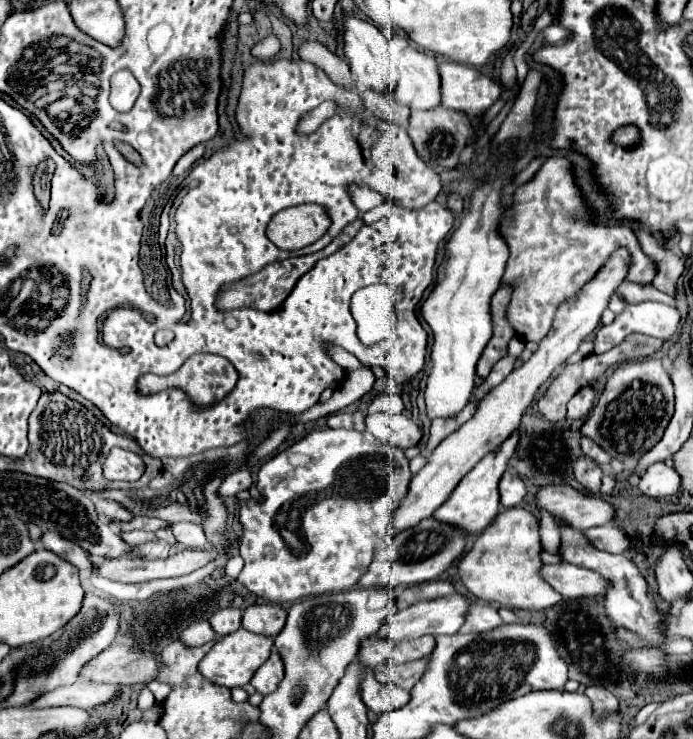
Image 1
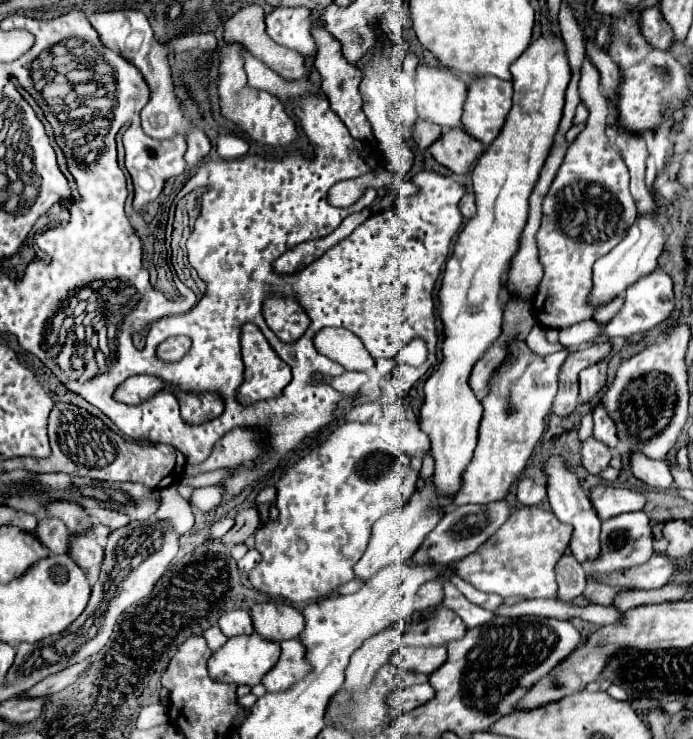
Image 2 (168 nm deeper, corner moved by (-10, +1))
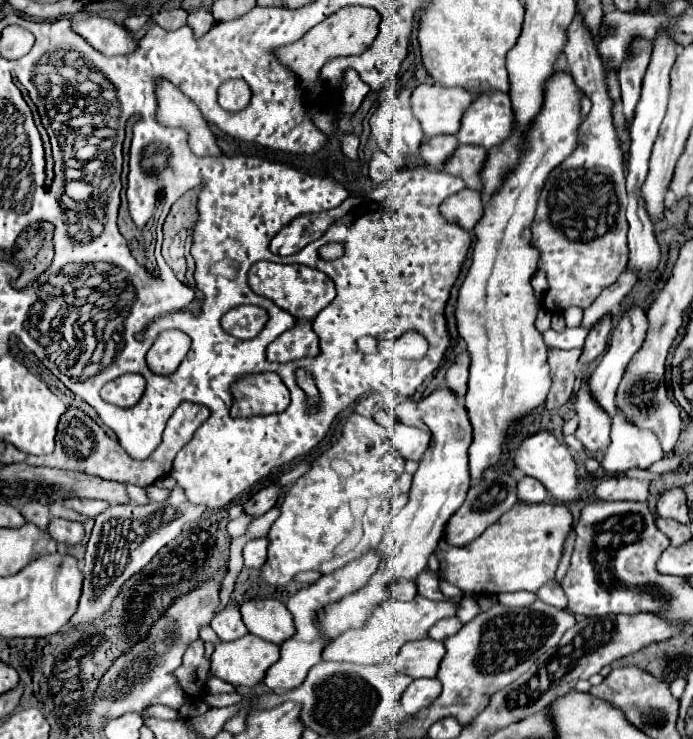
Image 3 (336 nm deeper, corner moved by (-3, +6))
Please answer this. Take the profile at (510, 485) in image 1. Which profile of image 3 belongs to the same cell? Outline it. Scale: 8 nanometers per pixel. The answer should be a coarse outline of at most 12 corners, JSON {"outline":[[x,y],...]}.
{"outline":[[520,477],[518,501],[542,503],[548,491],[532,477]]}

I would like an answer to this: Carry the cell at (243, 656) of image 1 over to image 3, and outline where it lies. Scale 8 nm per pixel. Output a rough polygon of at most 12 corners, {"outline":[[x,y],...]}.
{"outline":[[248,633],[218,643],[214,677],[254,687],[280,647]]}

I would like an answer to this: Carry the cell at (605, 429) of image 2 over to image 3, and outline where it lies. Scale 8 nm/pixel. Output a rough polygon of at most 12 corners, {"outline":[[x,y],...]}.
{"outline":[[630,309],[612,333],[612,343],[588,387],[614,417],[616,385],[632,353],[642,345],[648,319]]}

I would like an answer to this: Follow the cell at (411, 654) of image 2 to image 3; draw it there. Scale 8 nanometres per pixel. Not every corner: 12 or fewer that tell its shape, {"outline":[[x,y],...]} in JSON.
{"outline":[[432,639],[410,641],[394,669],[410,677],[436,677],[446,649]]}

